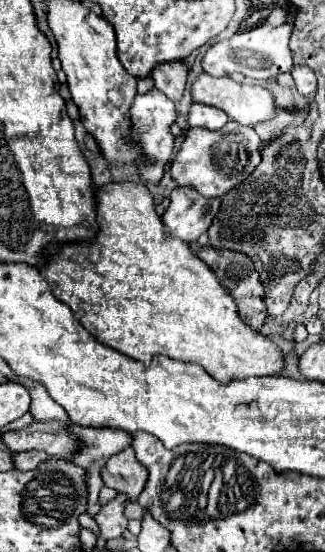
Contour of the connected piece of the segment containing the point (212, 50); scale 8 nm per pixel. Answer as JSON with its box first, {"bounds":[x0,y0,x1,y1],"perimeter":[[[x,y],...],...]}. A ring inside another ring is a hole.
{"bounds":[202,24,292,78],"perimeter":[[[262,24],[258,28],[252,28],[250,32],[236,34],[228,40],[220,40],[208,48],[208,52],[202,58],[202,68],[210,76],[228,76],[232,72],[242,72],[248,78],[272,78],[282,72],[292,70],[292,52],[288,48],[290,42],[292,24],[282,26],[268,26]]]}

